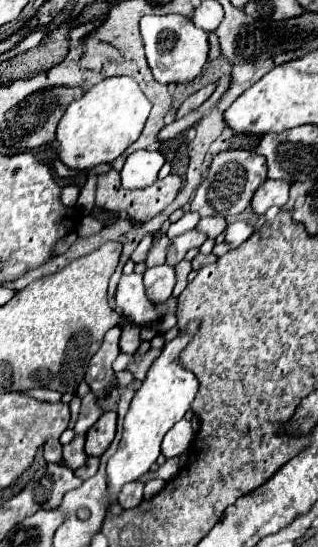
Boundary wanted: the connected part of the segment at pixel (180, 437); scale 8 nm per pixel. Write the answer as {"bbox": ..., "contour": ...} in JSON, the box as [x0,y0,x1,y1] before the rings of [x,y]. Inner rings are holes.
{"bbox":[161,418,195,458],"contour":[[[185,418],[179,420],[179,422],[167,432],[167,436],[163,438],[161,450],[163,450],[165,458],[175,458],[175,456],[183,454],[183,452],[189,448],[193,436],[195,436],[195,432],[193,432],[193,428],[191,428],[191,422],[185,420]]]}

